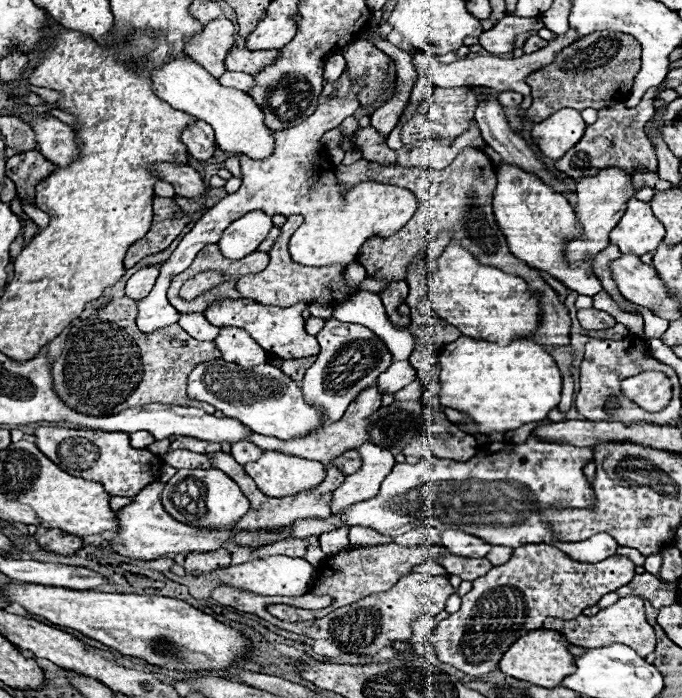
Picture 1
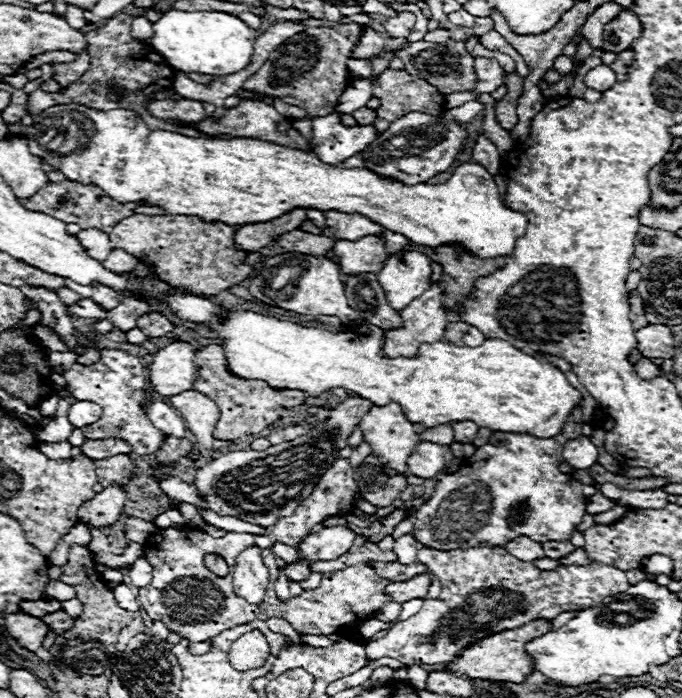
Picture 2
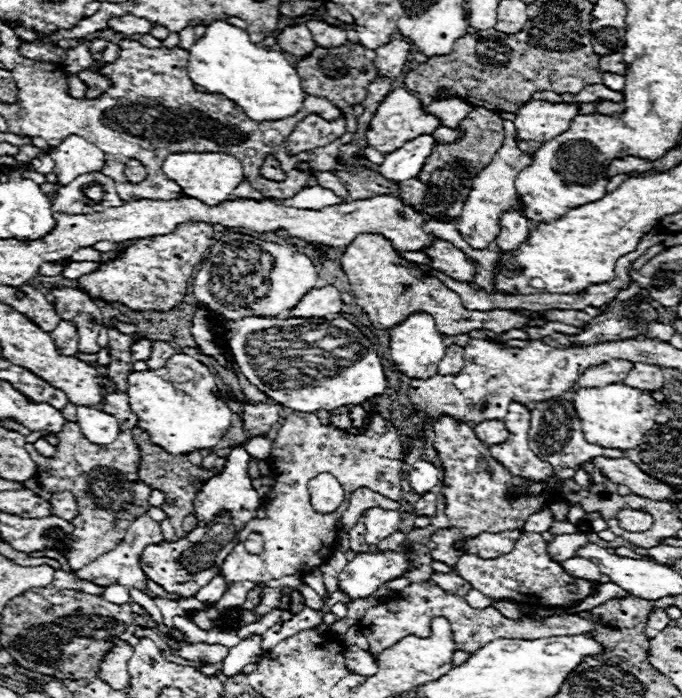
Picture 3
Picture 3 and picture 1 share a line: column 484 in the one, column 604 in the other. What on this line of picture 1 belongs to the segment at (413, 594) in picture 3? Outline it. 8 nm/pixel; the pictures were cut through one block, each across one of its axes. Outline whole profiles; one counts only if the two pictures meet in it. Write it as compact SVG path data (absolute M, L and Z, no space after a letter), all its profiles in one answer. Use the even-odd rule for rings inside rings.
M626 596L620 598L616 604L602 608L596 616L578 616L574 620L560 620L560 618L546 618L544 620L546 630L560 632L570 644L584 646L584 648L598 648L602 644L626 644L638 652L638 656L646 658L656 648L656 636L654 628L646 622L644 614L644 600L640 596Z

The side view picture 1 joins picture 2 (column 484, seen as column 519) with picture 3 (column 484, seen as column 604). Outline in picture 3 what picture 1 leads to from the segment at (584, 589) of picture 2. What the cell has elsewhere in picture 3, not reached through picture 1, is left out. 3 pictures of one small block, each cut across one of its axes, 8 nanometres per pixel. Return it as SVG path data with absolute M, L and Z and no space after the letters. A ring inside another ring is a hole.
M524 532L520 540L514 544L512 552L498 558L484 560L476 554L464 554L458 558L456 572L464 576L464 580L468 580L472 588L480 590L490 598L514 600L518 604L530 604L530 606L542 606L542 608L578 604L580 600L590 596L592 590L596 588L596 582L568 576L564 568L548 556L546 542L536 532Z

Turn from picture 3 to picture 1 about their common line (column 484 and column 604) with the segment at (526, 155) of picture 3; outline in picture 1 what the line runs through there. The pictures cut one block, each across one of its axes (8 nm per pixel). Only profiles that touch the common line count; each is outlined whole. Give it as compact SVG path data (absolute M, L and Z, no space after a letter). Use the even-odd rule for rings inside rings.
M608 166L598 170L596 176L584 176L576 182L576 194L578 194L578 202L576 202L576 218L584 230L584 238L574 238L566 242L566 258L570 262L578 262L584 256L594 256L598 254L602 248L608 246L608 234L612 232L612 228L618 224L618 220L624 216L626 212L626 204L628 200L634 196L634 184L632 178L616 166Z

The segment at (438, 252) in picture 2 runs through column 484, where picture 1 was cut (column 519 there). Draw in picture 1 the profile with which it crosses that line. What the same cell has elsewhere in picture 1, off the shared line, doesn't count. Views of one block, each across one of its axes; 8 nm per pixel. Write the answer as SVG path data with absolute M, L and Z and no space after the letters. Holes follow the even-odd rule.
M466 148L462 154L456 156L456 160L444 168L444 170L426 170L426 168L402 168L402 166L380 166L366 160L358 160L352 166L336 166L336 178L342 186L352 188L364 180L374 180L380 184L392 184L400 188L412 190L420 198L420 206L412 220L396 234L388 238L370 238L366 244L362 244L358 252L358 262L366 268L368 274L378 276L380 280L394 282L404 280L406 268L414 256L428 248L428 244L436 238L440 230L450 230L452 240L462 242L482 264L502 268L504 272L522 276L534 296L542 302L542 322L540 328L534 332L534 340L542 346L568 346L570 344L570 316L568 308L558 300L556 292L540 278L536 268L530 268L522 260L510 254L506 246L506 238L498 230L498 224L494 220L492 212L492 196L494 196L494 184L496 174L494 166L488 160L488 156L476 148ZM370 172L370 176L368 176Z

